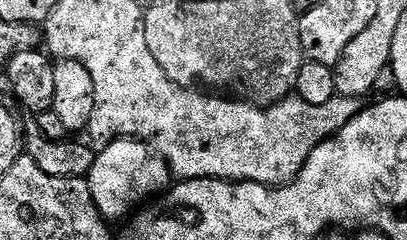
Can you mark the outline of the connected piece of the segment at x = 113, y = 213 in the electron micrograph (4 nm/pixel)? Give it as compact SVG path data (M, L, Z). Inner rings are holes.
M123 138L113 140L95 155L88 179L92 198L100 214L107 222L115 222L122 219L125 221L135 210L165 193L172 184L172 171L166 159L155 148L143 140Z

